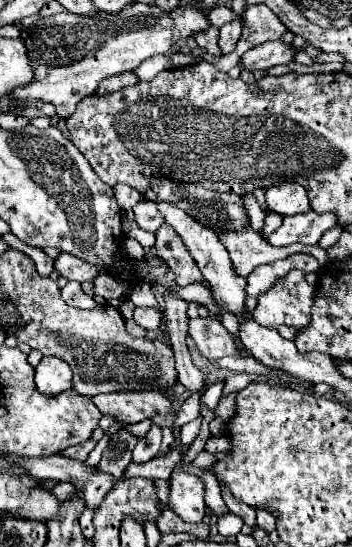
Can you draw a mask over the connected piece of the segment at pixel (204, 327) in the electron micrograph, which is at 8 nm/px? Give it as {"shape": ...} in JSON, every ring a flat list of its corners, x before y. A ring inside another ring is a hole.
{"shape":[[214,316,194,318,188,322,188,334,198,344,198,350,210,358,224,358,224,356,240,356,242,344,236,344,236,338,222,326,222,322]]}

